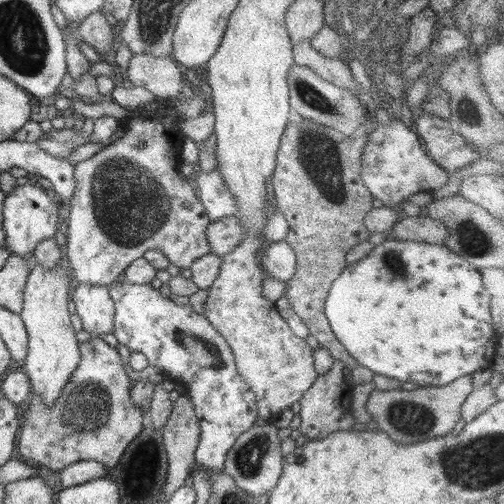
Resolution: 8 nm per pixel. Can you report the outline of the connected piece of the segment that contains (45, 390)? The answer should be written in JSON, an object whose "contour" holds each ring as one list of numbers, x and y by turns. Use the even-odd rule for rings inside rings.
{"contour":[[64,258,64,263,60,268,56,268,56,270,44,270,44,268,36,265,29,271,24,289,24,304,22,305,20,318,22,318,29,336,29,347,24,360,24,371,30,379,32,389,42,398,46,408,52,408,56,404,56,400,60,398,62,388,70,382,70,376,74,374,74,370,76,370,81,359,79,342,76,340,76,332,72,327,72,322,70,322,72,314,68,311,70,280,71,271]]}

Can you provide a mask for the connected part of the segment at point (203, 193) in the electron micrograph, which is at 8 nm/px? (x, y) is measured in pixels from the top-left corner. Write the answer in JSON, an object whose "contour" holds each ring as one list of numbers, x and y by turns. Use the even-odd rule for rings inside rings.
{"contour":[[216,168,216,170,206,172,197,169,196,173,194,186,197,186,197,196,204,205,210,222,235,216,236,211,238,211,236,210,236,207,238,207,236,206,236,198,228,190,220,170]]}

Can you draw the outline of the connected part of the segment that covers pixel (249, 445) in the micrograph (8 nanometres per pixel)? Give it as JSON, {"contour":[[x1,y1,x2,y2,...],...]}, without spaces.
{"contour":[[273,424,252,426,236,440,225,457,223,472,234,480,239,490,246,491,249,496,257,499,261,495,271,493,283,471,284,457,281,452,283,441,279,438,278,430]]}

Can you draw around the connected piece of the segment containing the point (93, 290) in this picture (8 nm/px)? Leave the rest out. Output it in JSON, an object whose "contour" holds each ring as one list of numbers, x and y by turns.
{"contour":[[79,284,74,290,73,301,83,330,94,338,102,334,113,334,115,308,109,286]]}

